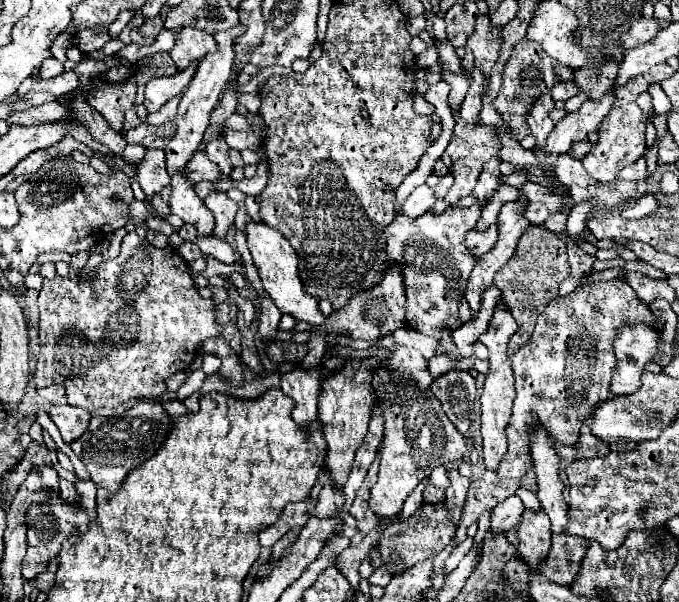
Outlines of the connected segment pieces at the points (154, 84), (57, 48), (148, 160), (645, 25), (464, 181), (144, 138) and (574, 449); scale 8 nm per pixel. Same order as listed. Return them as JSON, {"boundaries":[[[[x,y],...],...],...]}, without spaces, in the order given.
{"boundaries":[[[[189,64],[189,68],[185,68],[183,72],[175,72],[173,76],[167,78],[149,80],[145,86],[145,102],[143,102],[147,112],[159,112],[163,104],[167,104],[171,98],[181,94],[187,88],[189,80],[193,78],[195,70],[197,64]]],[[[59,36],[53,44],[51,44],[51,56],[57,58],[59,62],[65,62],[67,56],[65,56],[65,50],[71,46],[71,36]]],[[[147,150],[145,158],[137,166],[137,180],[143,192],[147,194],[147,200],[151,200],[153,194],[159,194],[165,186],[171,184],[171,178],[165,170],[163,150]]],[[[635,20],[633,26],[621,36],[621,46],[625,50],[629,48],[637,48],[649,40],[653,40],[653,36],[657,34],[657,24],[655,22],[647,22],[647,20]]],[[[455,116],[455,130],[453,130],[453,136],[451,136],[451,142],[447,146],[447,154],[451,156],[453,160],[453,166],[451,166],[451,174],[455,176],[455,184],[451,186],[451,190],[447,192],[445,198],[441,198],[443,202],[459,202],[463,196],[471,194],[477,180],[479,180],[479,174],[481,174],[481,168],[487,160],[491,160],[497,150],[501,148],[501,142],[497,140],[497,136],[493,134],[493,128],[485,126],[485,124],[467,124],[461,116]]],[[[169,122],[165,126],[151,126],[151,124],[141,124],[133,130],[125,130],[125,140],[129,144],[141,144],[141,146],[149,146],[157,136],[169,136],[175,132],[175,124]]],[[[556,442],[555,447],[562,458],[562,463],[564,463],[565,466],[569,465],[575,460],[575,456],[578,452],[578,444],[565,446],[560,442]]]]}

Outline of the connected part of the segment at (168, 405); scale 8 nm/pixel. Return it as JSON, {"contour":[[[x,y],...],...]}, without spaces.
{"contour":[[[161,400],[161,406],[163,406],[163,408],[165,408],[173,418],[183,416],[183,414],[187,412],[185,404],[183,404],[183,402],[177,402],[177,400]]]}

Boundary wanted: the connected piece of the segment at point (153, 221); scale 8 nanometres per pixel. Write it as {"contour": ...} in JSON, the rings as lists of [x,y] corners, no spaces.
{"contour":[[[149,216],[149,226],[151,226],[153,232],[161,232],[161,234],[165,234],[165,236],[171,236],[171,234],[175,232],[175,228],[173,228],[167,220],[155,218],[155,216]]]}

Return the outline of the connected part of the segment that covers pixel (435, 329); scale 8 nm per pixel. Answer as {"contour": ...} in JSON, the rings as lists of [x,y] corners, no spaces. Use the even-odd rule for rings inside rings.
{"contour":[[[481,206],[471,208],[449,208],[443,214],[429,214],[417,216],[417,220],[409,220],[407,216],[395,216],[393,224],[387,228],[387,256],[403,266],[405,290],[407,290],[407,324],[427,336],[441,338],[445,328],[457,328],[457,324],[443,324],[457,318],[457,300],[464,295],[467,280],[475,266],[476,259],[471,256],[469,248],[465,248],[465,236],[469,230],[475,228],[477,218],[481,216]]]}

